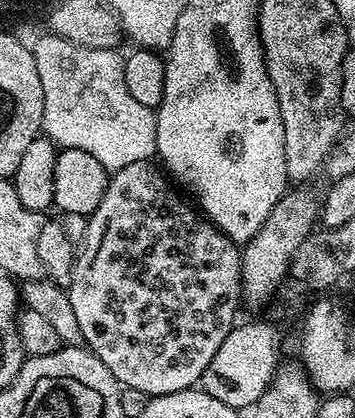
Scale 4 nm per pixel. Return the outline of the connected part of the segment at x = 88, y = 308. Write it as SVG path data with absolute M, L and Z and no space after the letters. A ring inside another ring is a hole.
M152 161L126 165L126 169L111 172L108 188L98 209L94 209L94 213L87 216L88 232L84 234L84 246L76 256L72 279L66 285L71 308L74 309L75 320L78 321L87 350L97 355L102 365L106 365L106 369L110 369L110 373L114 373L116 380L123 386L142 389L142 393L146 393L149 397L195 388L200 382L206 365L210 365L210 357L214 357L214 353L218 353L218 345L226 341L226 333L230 333L232 328L237 326L236 310L239 309L240 303L242 307L241 248L230 237L222 234L213 223L208 222L203 214L198 213L193 204L192 208L187 203L189 202L187 198L180 199L179 194L181 195L181 192L173 186L169 176Z

